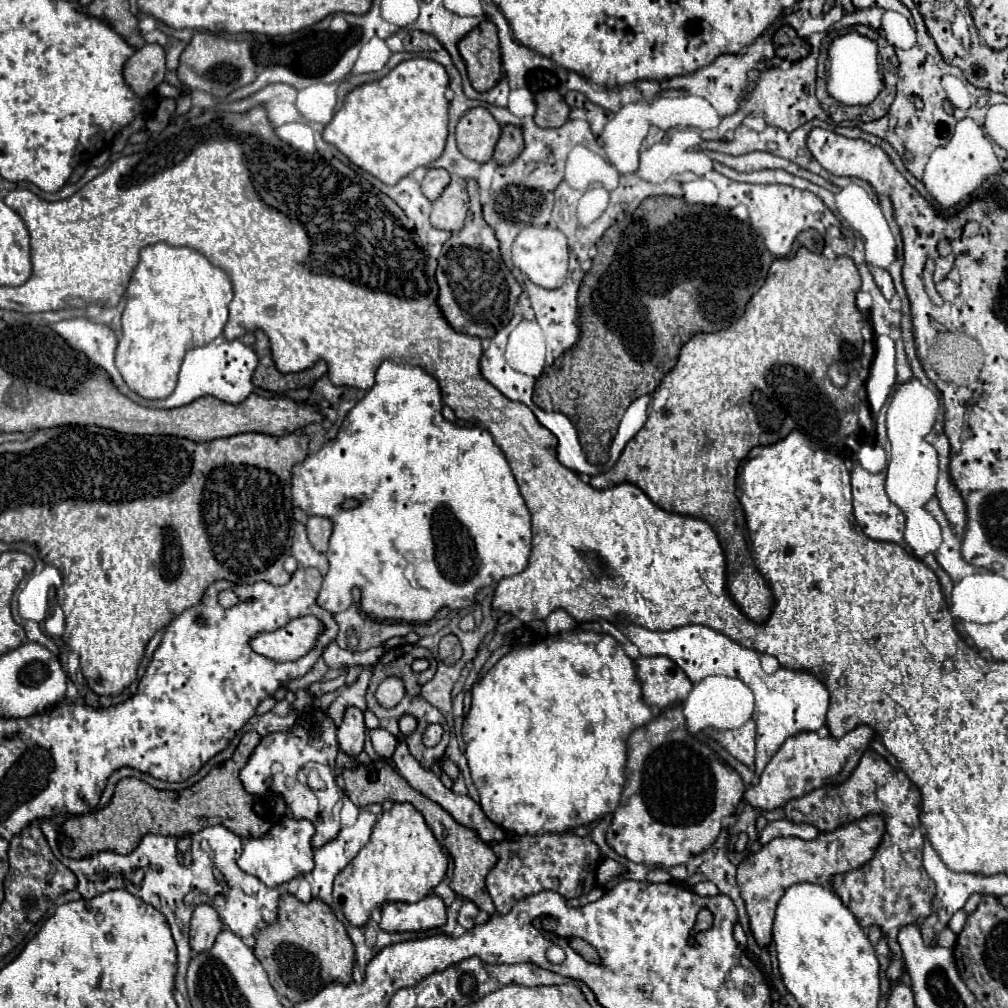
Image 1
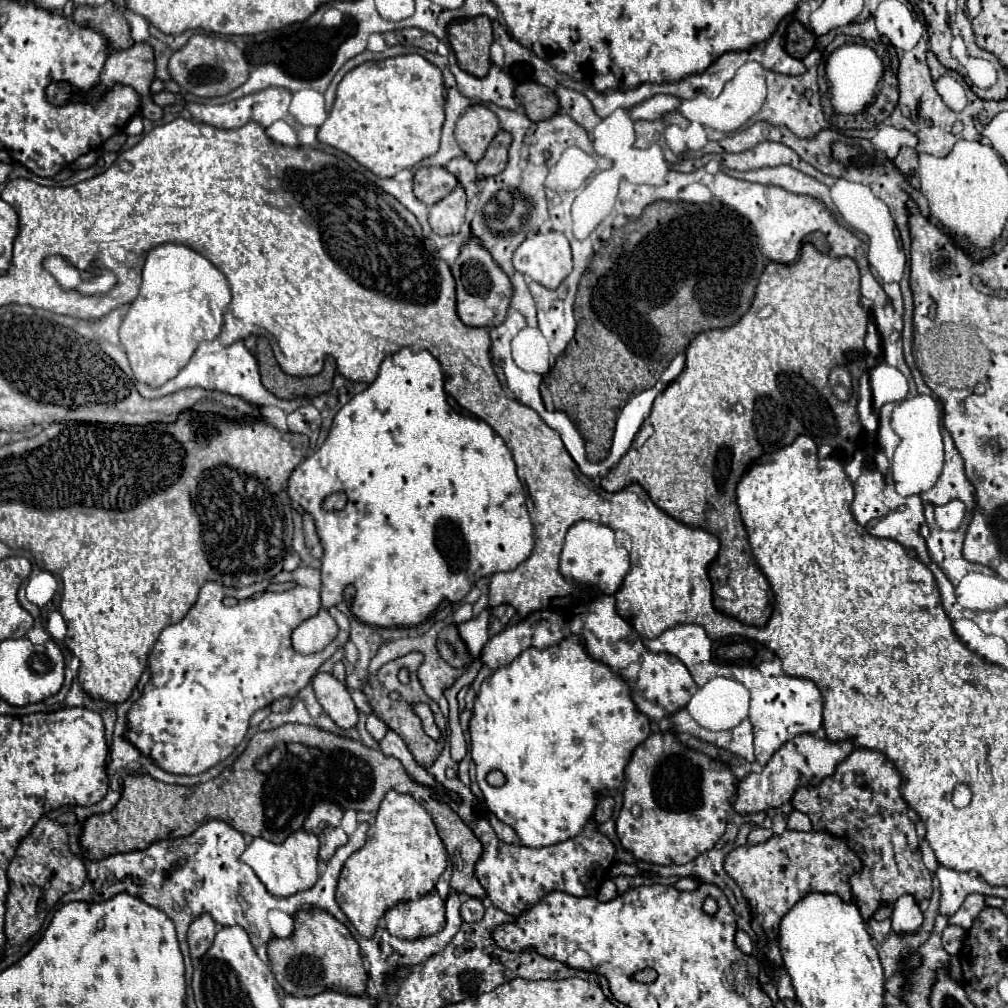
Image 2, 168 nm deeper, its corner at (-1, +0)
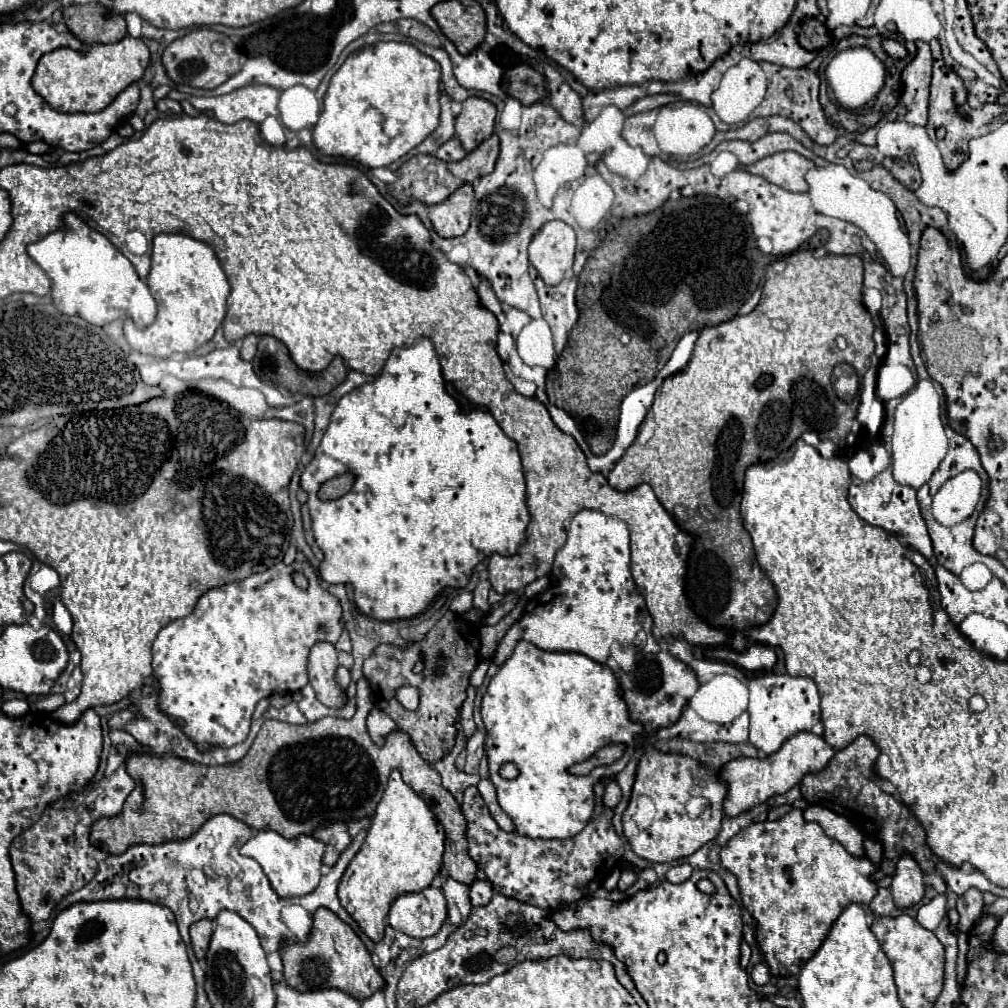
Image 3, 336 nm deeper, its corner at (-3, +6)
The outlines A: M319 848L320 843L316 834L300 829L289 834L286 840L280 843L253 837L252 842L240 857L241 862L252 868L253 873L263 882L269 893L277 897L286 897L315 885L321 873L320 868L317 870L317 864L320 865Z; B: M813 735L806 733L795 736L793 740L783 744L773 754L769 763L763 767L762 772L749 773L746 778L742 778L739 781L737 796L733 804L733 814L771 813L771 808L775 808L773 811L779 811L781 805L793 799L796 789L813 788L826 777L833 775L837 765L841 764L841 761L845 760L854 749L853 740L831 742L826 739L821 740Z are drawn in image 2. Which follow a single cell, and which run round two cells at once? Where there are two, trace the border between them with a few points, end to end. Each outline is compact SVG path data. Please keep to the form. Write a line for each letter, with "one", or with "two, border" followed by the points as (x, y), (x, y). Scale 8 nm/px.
A: one
B: one

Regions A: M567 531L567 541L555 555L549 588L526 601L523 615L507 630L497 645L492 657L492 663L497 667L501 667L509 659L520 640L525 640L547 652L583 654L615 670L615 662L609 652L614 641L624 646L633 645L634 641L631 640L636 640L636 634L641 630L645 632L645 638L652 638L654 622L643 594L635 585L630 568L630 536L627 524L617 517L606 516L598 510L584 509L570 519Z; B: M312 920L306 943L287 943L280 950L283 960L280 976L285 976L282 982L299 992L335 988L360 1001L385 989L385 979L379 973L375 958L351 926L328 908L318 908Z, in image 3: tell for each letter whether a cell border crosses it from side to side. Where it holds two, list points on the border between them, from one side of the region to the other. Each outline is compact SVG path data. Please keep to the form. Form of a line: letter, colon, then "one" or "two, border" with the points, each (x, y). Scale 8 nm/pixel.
A: one
B: one

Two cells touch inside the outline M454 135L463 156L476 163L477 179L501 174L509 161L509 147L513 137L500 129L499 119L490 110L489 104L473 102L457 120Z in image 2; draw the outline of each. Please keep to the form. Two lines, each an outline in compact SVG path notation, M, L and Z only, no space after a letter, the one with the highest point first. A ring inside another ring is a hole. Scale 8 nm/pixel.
M473 102L472 105L464 110L464 114L457 120L454 135L463 156L469 158L471 162L477 163L483 158L487 147L491 144L499 130L499 119L497 119L495 113L490 110L489 104Z
M502 129L497 132L483 158L476 163L477 179L495 176L505 170L507 161L509 161L509 147L512 140L513 137L509 132Z

